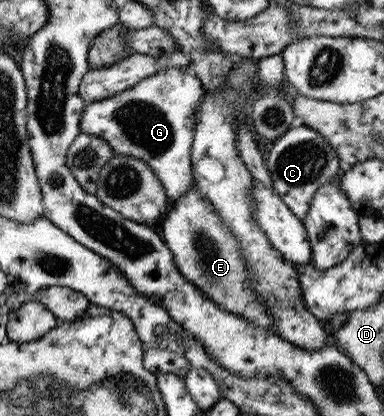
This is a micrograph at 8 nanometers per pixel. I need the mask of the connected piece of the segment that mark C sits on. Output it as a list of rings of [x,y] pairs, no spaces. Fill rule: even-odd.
[[[305,125],[288,128],[272,141],[271,145],[265,166],[272,182],[273,192],[284,202],[292,215],[302,220],[316,189],[331,182],[332,177],[338,173],[339,159],[328,142]]]

